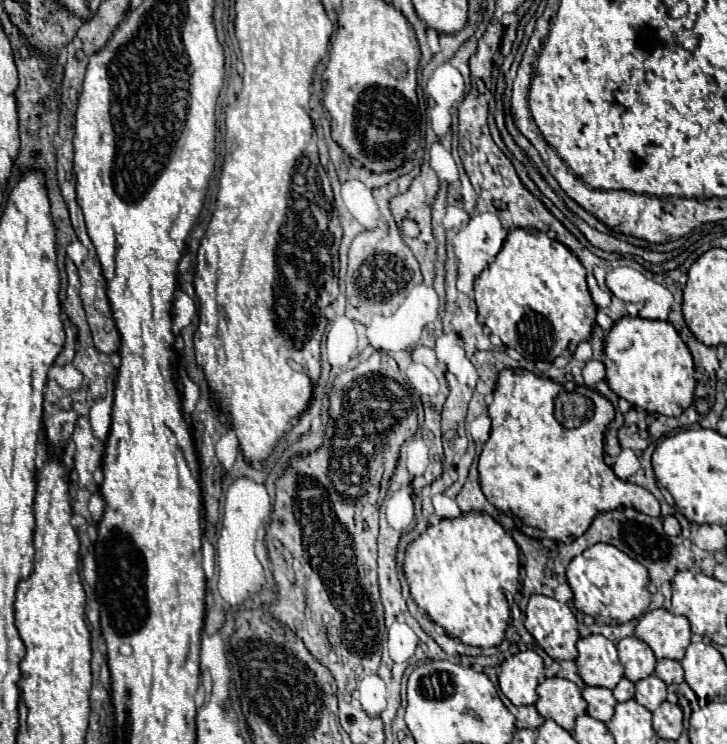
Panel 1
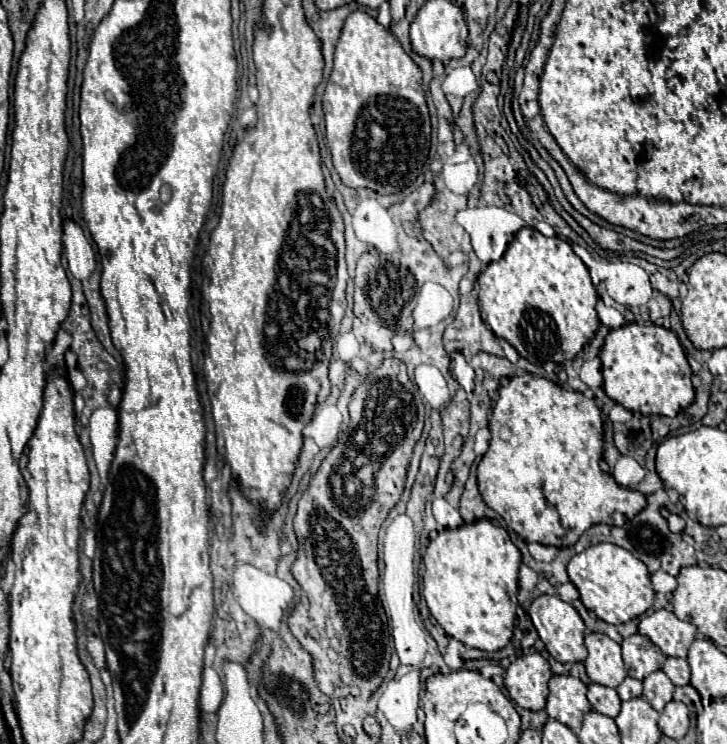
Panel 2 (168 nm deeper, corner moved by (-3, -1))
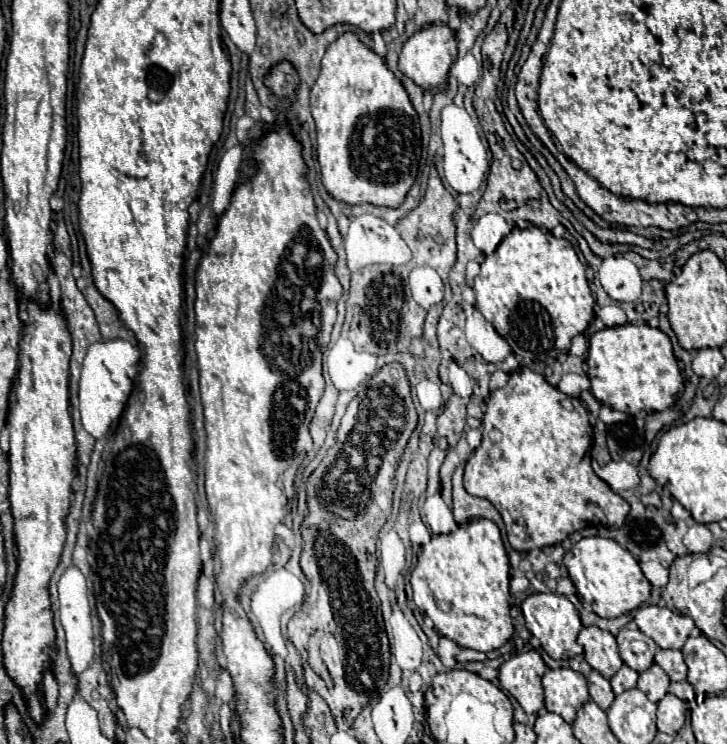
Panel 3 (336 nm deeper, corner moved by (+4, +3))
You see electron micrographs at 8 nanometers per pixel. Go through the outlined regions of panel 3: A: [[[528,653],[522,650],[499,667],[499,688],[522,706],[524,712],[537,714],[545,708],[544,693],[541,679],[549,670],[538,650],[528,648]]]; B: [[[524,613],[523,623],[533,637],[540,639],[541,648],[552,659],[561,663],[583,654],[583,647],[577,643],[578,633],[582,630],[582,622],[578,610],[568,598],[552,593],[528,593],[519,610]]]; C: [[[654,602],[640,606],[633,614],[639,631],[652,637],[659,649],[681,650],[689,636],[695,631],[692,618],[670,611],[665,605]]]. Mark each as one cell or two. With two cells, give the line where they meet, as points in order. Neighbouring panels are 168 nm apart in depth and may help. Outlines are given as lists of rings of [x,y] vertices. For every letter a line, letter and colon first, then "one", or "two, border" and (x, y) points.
A: one
B: one
C: one

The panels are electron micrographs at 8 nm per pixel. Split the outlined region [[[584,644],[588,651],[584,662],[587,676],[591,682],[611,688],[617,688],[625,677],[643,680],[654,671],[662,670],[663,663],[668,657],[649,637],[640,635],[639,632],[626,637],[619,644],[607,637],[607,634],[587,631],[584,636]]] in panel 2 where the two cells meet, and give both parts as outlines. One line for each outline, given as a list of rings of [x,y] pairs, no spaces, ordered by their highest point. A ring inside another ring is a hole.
[[[588,631],[584,636],[584,644],[588,651],[584,667],[591,682],[617,688],[628,677],[621,645],[607,637],[607,634]]]
[[[639,632],[626,637],[620,645],[628,677],[633,679],[643,680],[654,671],[662,670],[668,657],[649,637]]]

